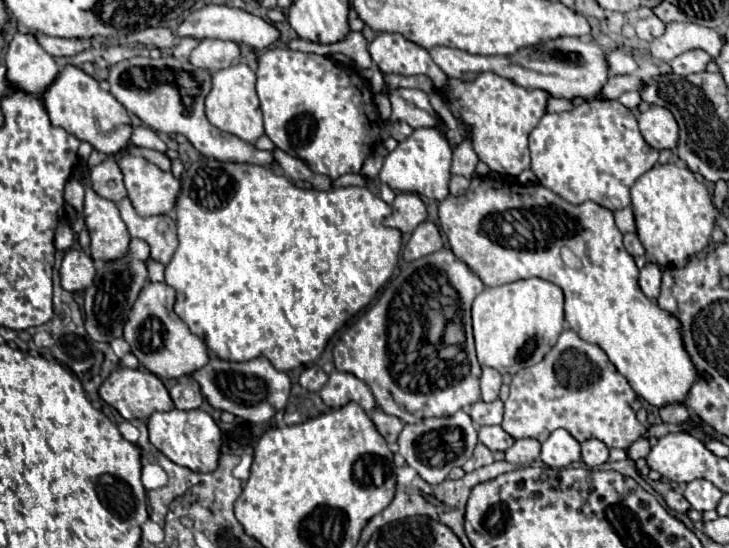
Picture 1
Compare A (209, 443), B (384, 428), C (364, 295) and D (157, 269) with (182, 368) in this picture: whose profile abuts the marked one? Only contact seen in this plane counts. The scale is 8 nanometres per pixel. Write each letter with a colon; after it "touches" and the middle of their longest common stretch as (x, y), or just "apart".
A: apart
B: apart
C: touches (182, 319)
D: touches (155, 281)

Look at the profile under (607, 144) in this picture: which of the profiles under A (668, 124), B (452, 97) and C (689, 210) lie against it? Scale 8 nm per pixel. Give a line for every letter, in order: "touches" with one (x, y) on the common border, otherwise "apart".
A: touches (642, 135)
B: touches (528, 141)
C: touches (636, 180)

